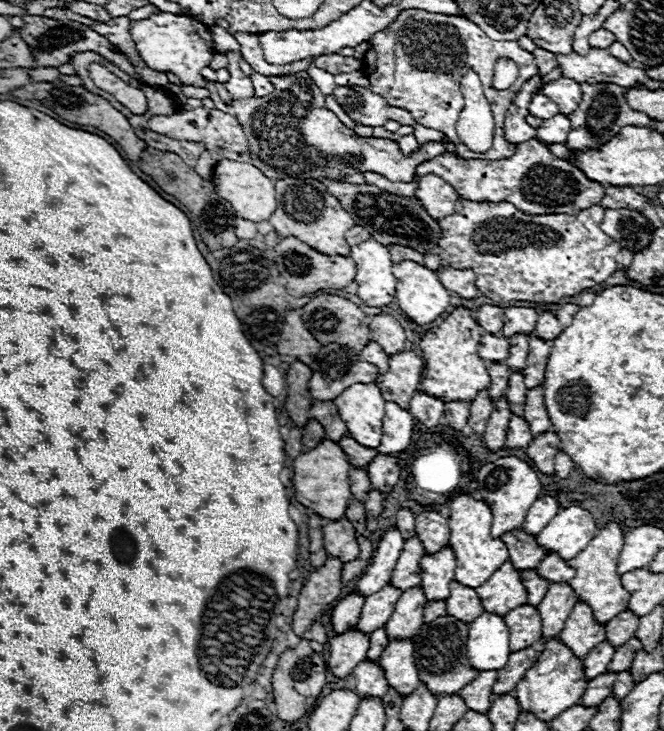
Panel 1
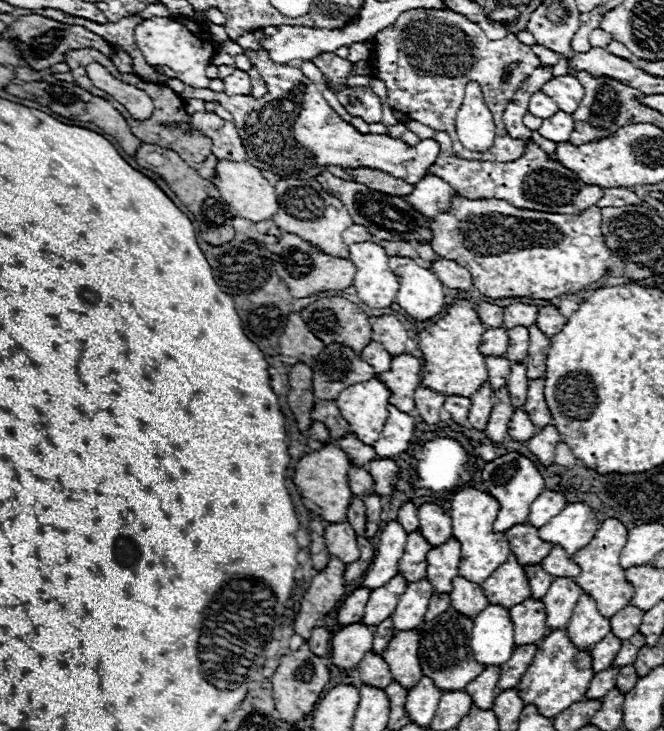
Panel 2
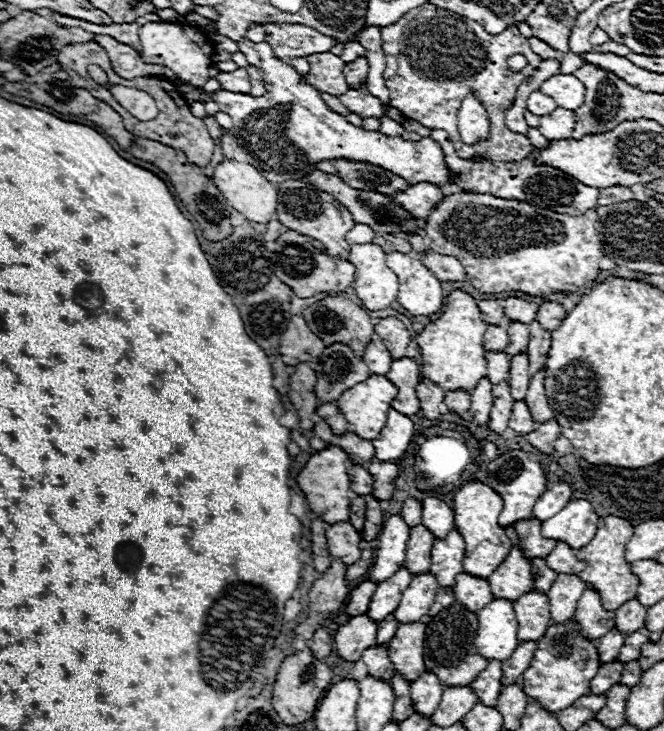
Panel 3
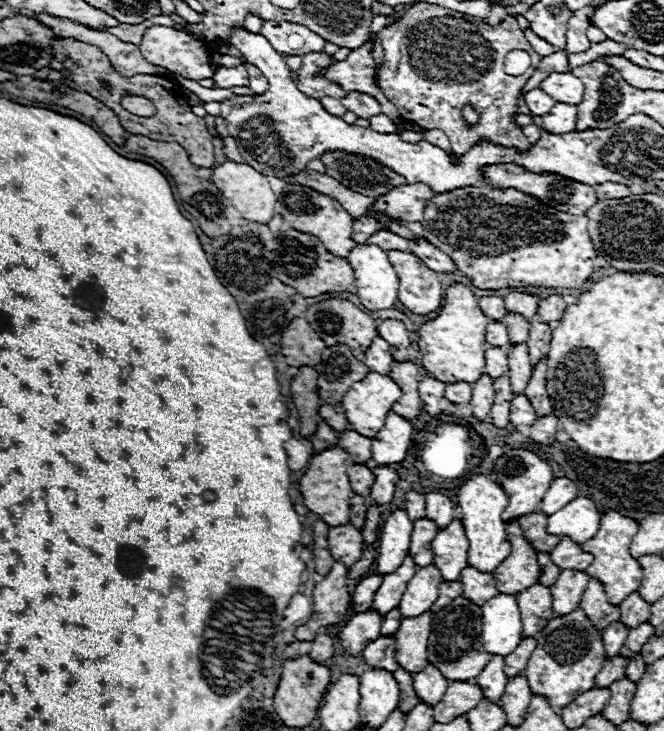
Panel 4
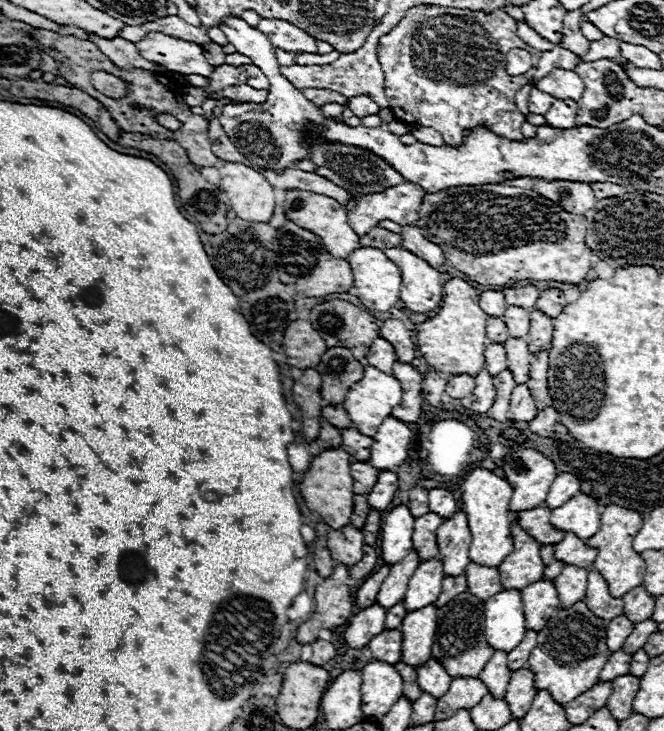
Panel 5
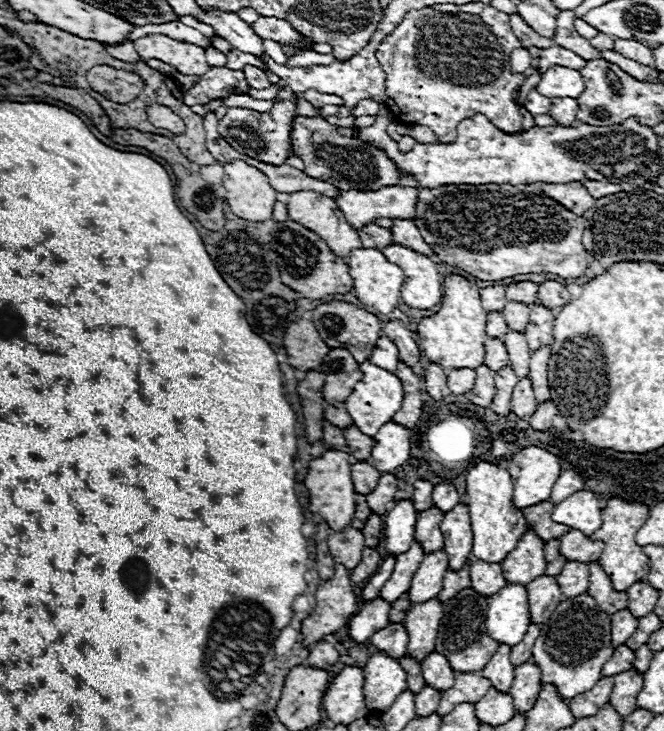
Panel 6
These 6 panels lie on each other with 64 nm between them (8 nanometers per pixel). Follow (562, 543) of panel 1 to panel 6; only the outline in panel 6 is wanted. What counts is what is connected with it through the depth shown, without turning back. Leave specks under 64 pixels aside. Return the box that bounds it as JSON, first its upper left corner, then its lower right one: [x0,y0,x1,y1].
[552,490,602,534]

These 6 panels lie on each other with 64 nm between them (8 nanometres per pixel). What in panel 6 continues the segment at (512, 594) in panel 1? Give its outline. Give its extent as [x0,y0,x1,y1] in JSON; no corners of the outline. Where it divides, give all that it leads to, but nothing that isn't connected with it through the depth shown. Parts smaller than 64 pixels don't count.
[502,532,546,584]

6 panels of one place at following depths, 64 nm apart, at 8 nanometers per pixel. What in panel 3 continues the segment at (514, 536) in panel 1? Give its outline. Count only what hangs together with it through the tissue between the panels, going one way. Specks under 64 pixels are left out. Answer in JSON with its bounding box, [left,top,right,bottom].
[514,518,558,558]

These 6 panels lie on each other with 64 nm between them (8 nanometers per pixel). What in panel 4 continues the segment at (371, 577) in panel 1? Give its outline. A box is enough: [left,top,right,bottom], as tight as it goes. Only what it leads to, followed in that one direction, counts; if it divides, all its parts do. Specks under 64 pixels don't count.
[376,510,412,574]

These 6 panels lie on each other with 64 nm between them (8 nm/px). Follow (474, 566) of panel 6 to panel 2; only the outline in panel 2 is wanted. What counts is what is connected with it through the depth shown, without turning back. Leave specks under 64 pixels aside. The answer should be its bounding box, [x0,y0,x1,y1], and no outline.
[450,576,488,618]

